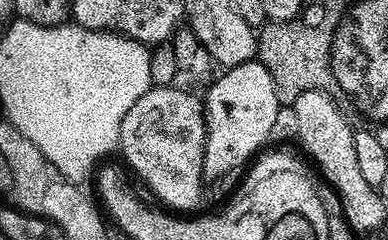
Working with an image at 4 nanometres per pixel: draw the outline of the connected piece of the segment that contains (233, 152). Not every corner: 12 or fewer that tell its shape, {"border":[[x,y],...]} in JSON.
{"border":[[262,61],[205,94],[208,182],[264,148],[281,108]]}

